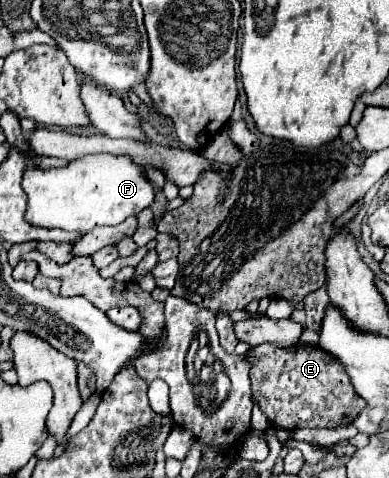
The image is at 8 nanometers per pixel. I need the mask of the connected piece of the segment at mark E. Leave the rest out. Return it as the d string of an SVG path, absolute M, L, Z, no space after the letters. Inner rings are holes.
M259 345L251 349L251 387L253 387L253 399L263 409L263 413L269 417L269 423L279 429L323 429L323 427L339 427L349 425L365 407L365 399L359 397L353 389L353 383L349 375L345 373L345 367L327 351L323 351L317 345L295 345L295 347L275 347L275 345Z

